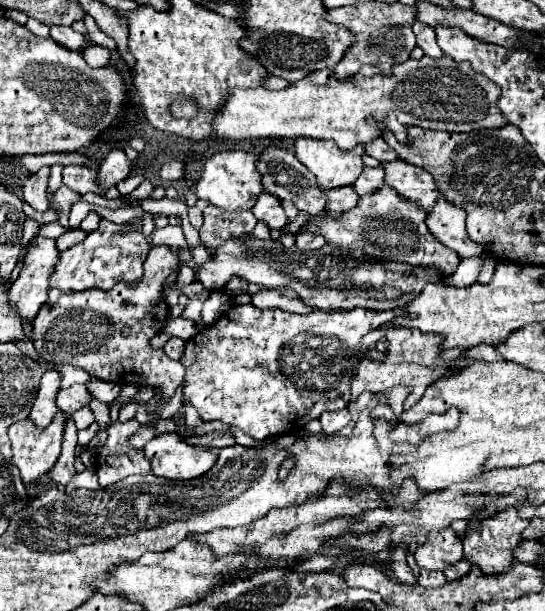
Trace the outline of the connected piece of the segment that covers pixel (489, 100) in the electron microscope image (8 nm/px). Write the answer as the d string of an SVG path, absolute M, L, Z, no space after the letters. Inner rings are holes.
M408 58L406 62L392 66L392 72L386 74L386 76L382 76L382 74L370 76L368 66L366 66L366 68L362 68L356 76L346 78L346 80L340 80L340 78L336 78L336 76L332 74L330 68L328 68L328 70L324 68L324 70L318 70L318 72L308 74L306 78L302 78L302 80L298 80L298 82L292 82L292 84L290 84L288 88L284 88L284 90L236 88L236 90L232 90L232 94L226 98L226 102L220 106L220 110L216 110L210 126L212 126L212 138L220 138L220 140L224 140L224 138L226 138L226 140L246 140L246 138L318 138L318 140L334 140L334 142L338 142L340 148L350 150L350 148L356 146L358 142L360 142L360 144L366 144L368 140L382 136L382 130L377 126L377 122L384 124L388 130L392 130L392 132L396 134L398 142L406 142L406 140L408 140L408 138L406 138L406 126L410 126L410 124L412 124L412 126L420 126L420 128L428 128L428 130L446 130L446 132L472 132L472 130L480 130L480 128L500 128L500 126L506 124L506 120L504 120L504 116L500 114L500 108L496 106L496 100L498 100L498 98L500 98L500 88L498 88L492 80L488 80L486 76L476 74L476 72L474 72L472 68L468 68L466 64L456 64L456 62L452 62L450 58L422 58L422 60L412 60L412 58ZM368 118L372 118L375 123L368 123Z

